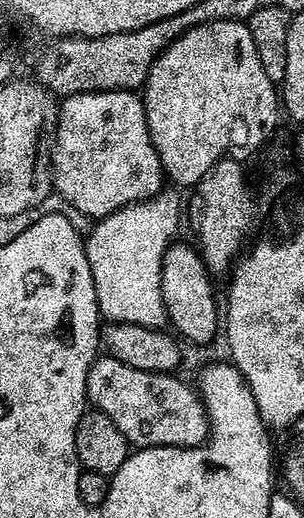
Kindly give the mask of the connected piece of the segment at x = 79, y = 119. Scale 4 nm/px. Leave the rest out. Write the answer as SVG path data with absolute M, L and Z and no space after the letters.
M121 89L61 98L52 168L56 193L76 212L93 219L107 217L117 209L161 193L164 188L162 164L148 131L141 96Z

